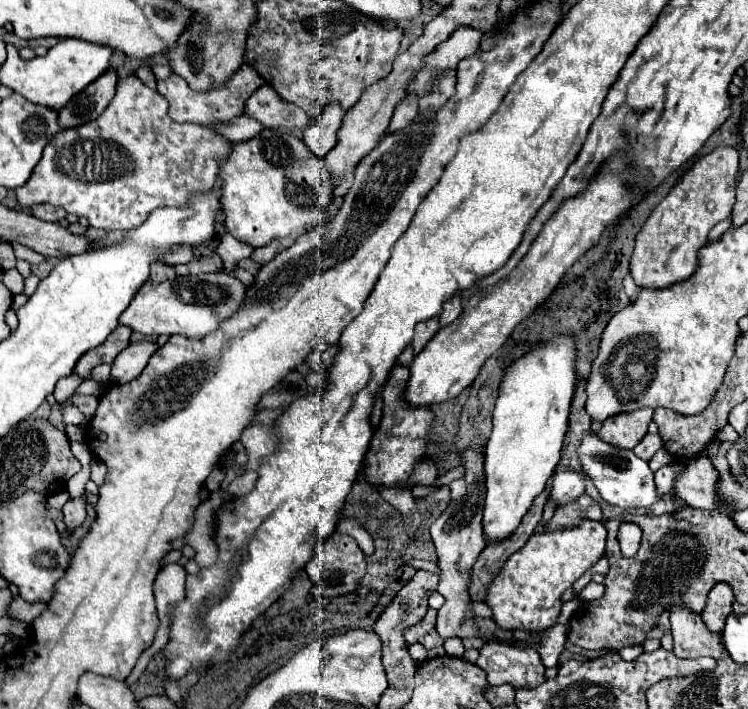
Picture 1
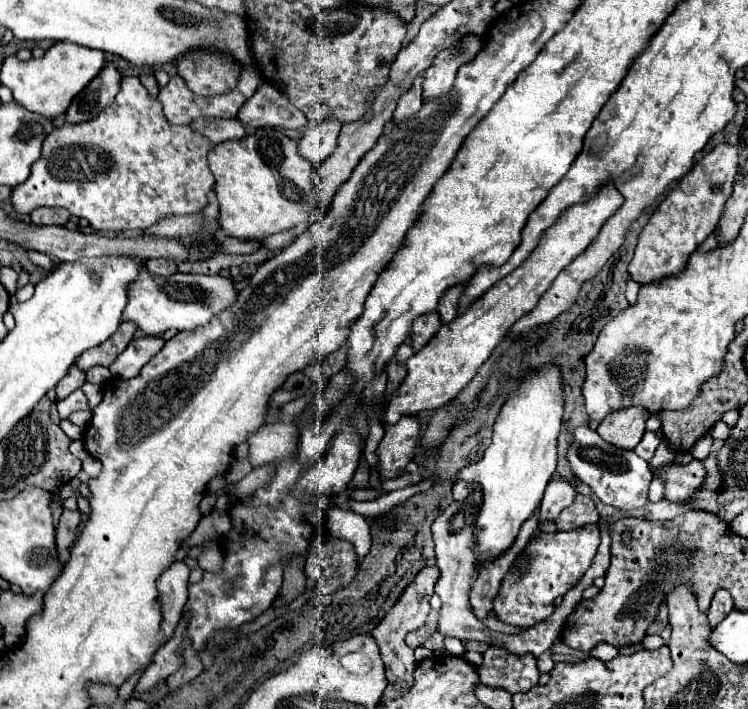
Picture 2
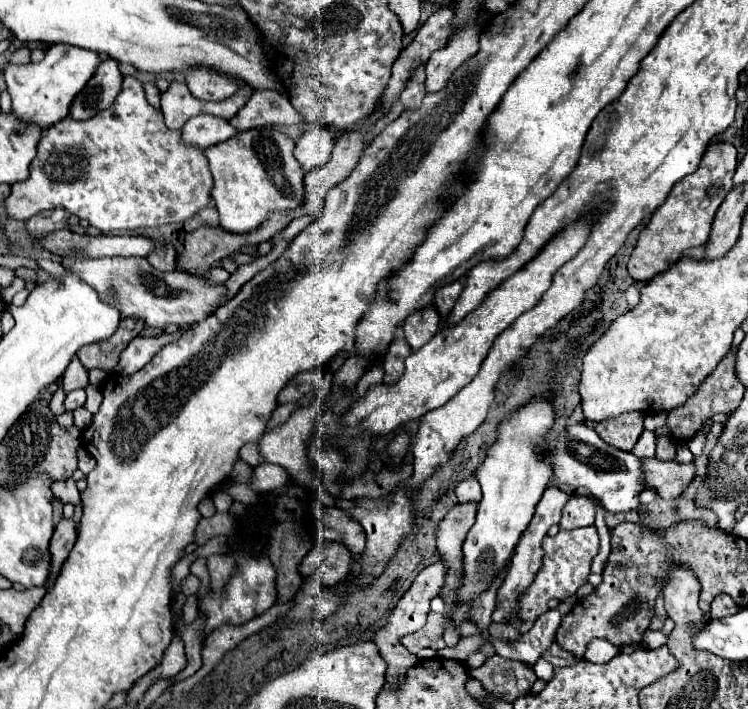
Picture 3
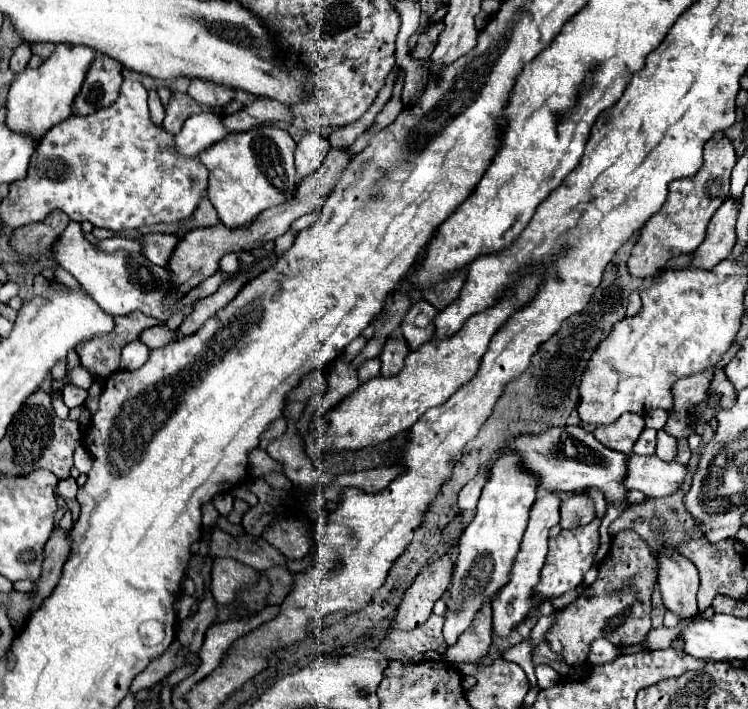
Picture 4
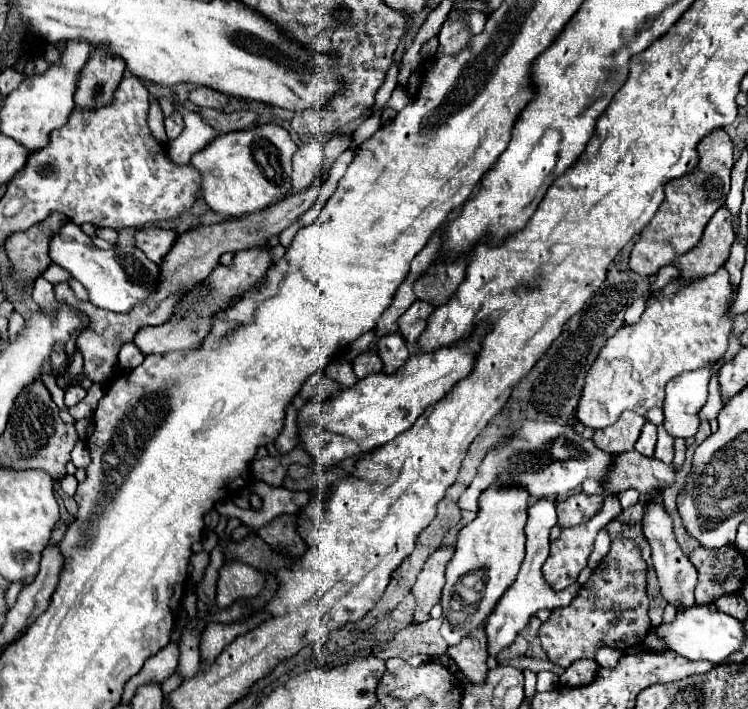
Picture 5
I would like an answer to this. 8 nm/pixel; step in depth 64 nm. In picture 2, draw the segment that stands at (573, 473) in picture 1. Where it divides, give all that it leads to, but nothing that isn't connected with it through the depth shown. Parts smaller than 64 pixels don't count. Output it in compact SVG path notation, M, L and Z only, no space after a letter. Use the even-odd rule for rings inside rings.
M554 476L548 482L548 488L544 492L542 504L540 504L540 520L554 520L566 506L570 506L574 502L574 498L578 496L574 482L562 478L562 476Z

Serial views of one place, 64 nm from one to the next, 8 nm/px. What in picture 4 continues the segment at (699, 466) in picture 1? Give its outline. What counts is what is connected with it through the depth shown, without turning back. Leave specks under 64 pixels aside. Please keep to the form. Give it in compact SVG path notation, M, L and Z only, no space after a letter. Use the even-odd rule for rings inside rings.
M636 456L628 460L628 490L640 490L646 498L664 498L674 494L684 478L688 476L688 466L678 462L664 462L658 456Z

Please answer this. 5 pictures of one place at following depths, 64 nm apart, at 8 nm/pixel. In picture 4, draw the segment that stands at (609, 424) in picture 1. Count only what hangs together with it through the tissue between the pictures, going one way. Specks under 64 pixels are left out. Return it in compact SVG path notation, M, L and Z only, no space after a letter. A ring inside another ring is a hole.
M624 414L620 416L620 420L612 424L598 426L594 430L594 436L612 450L632 454L632 446L642 434L642 430L644 430L644 418L640 414Z

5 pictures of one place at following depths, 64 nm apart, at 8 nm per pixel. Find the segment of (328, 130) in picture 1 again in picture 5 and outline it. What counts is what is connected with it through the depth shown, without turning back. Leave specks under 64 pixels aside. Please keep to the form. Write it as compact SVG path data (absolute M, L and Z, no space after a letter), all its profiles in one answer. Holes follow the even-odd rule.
M308 138L294 154L294 172L292 172L292 192L298 192L300 188L306 188L312 178L316 176L318 166L322 164L324 156L324 142L318 138Z

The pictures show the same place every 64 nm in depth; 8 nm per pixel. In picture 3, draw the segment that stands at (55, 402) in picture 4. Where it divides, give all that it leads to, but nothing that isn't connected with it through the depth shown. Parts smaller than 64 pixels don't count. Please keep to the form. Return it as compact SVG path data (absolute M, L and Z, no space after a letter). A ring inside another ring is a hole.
M60 378L60 380L58 380L57 383L59 383L59 388L58 390L53 394L51 401L49 403L49 407L52 410L52 413L55 416L58 416L60 414L63 414L65 412L65 408L64 408L64 400L65 400L65 393L62 389L62 386L60 386L62 382L62 378Z

